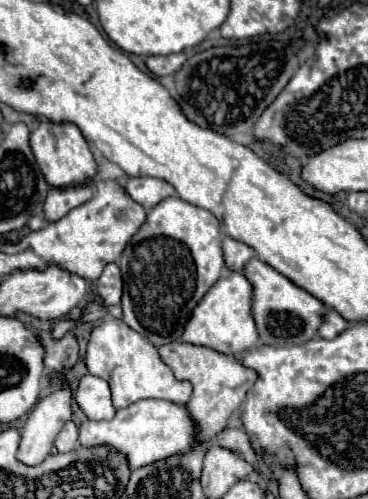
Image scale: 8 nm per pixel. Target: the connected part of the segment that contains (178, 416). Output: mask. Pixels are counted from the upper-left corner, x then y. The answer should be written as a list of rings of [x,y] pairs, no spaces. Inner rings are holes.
[[[140,400],[128,408],[116,412],[112,420],[86,420],[80,424],[82,446],[108,446],[110,450],[122,452],[128,458],[130,470],[148,466],[156,460],[164,460],[172,454],[186,452],[194,446],[194,422],[180,404],[166,400]]]

